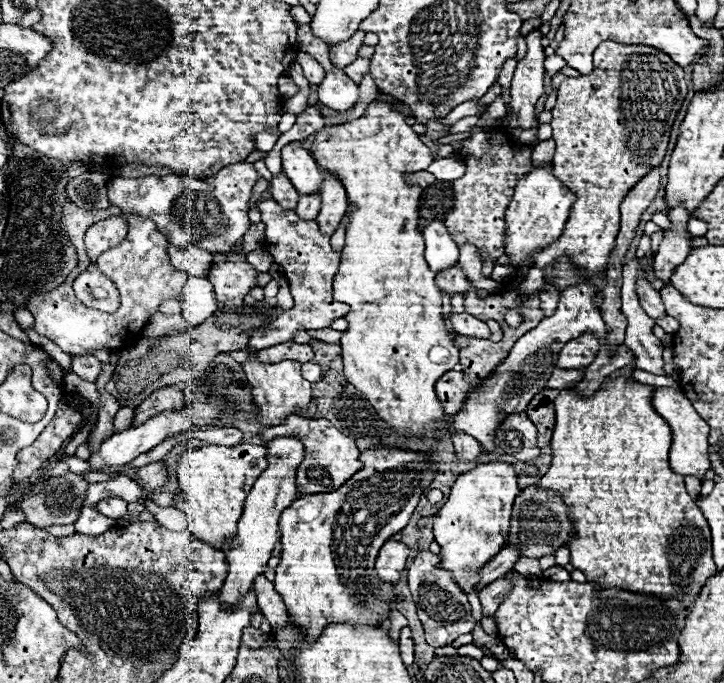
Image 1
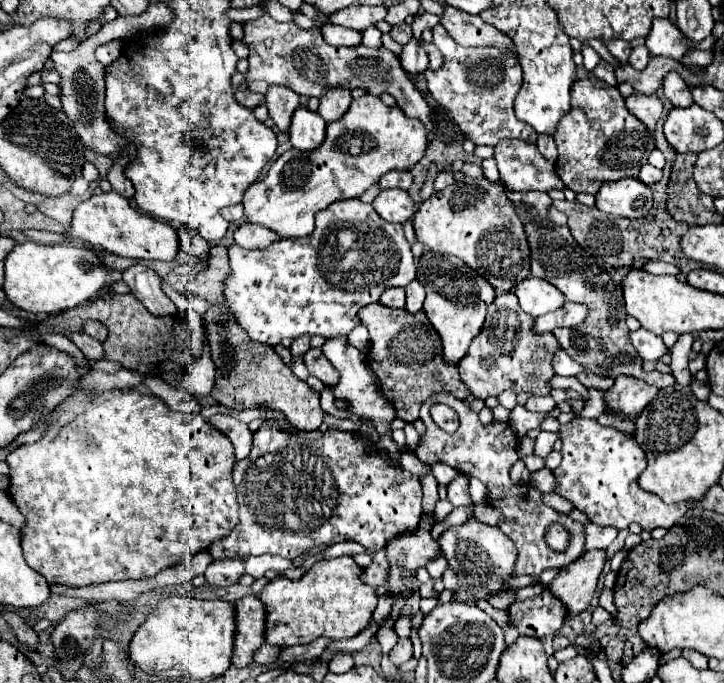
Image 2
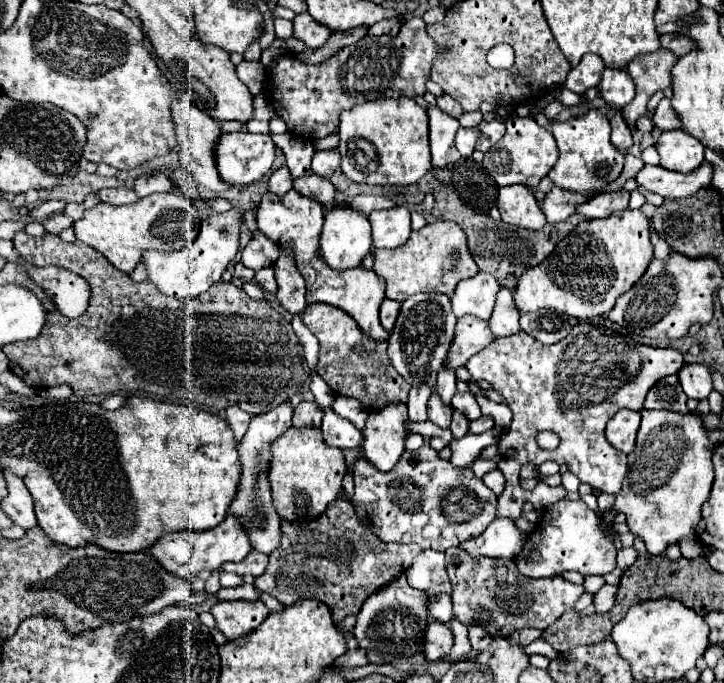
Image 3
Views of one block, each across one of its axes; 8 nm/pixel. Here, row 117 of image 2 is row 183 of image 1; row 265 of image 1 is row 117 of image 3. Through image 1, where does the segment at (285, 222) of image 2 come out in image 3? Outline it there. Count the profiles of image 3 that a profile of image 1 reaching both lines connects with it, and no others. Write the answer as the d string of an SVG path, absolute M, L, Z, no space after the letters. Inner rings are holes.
M384 98L358 104L352 110L340 114L340 170L352 182L366 184L414 184L430 168L428 146L428 116L412 98Z

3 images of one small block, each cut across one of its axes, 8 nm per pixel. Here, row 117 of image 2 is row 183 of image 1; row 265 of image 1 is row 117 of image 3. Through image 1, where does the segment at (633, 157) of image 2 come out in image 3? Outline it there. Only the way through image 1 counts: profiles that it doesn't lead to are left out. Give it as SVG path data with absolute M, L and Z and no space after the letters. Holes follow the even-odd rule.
M590 108L586 114L566 120L566 122L548 120L542 112L538 112L534 116L534 120L552 132L552 136L556 138L558 150L560 150L560 158L548 174L548 178L554 182L554 186L584 194L594 188L602 188L602 186L610 184L622 172L624 154L618 152L618 148L614 148L610 144L610 122L598 108Z

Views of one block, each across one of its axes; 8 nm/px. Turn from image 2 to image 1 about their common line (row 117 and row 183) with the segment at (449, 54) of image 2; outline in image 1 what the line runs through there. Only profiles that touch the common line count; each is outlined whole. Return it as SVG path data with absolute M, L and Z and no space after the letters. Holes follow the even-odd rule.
M506 126L468 132L468 138L462 140L458 150L458 158L464 162L466 174L452 182L454 208L444 220L456 244L472 242L478 252L488 252L492 260L504 254L506 208L512 200L518 178L532 170L530 156L532 148L516 148Z

